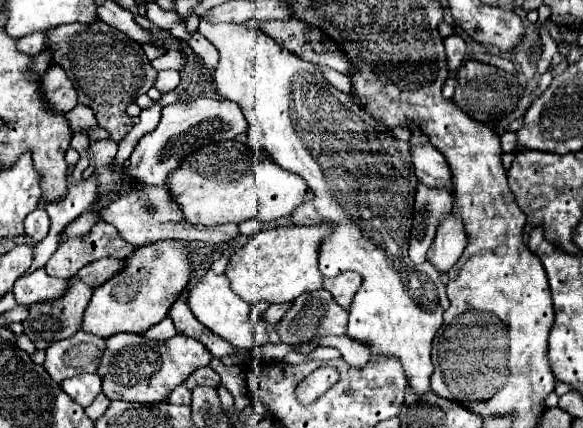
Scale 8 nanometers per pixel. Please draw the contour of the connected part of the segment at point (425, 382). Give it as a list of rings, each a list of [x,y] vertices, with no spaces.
[[[203,16],[199,32],[219,50],[221,58],[213,72],[213,80],[223,98],[241,106],[249,122],[249,144],[267,150],[281,168],[301,174],[315,192],[313,200],[293,212],[293,224],[307,226],[327,222],[333,226],[333,234],[321,244],[321,274],[333,278],[351,270],[363,276],[363,284],[351,302],[347,334],[365,344],[371,358],[397,358],[413,394],[421,396],[431,392],[431,342],[443,324],[443,312],[449,308],[449,300],[437,270],[429,262],[413,264],[407,256],[413,196],[417,188],[409,146],[403,140],[397,140],[381,120],[369,116],[353,96],[331,86],[319,64],[293,56],[293,52],[277,44],[261,28],[247,28],[247,24],[215,24]]]

